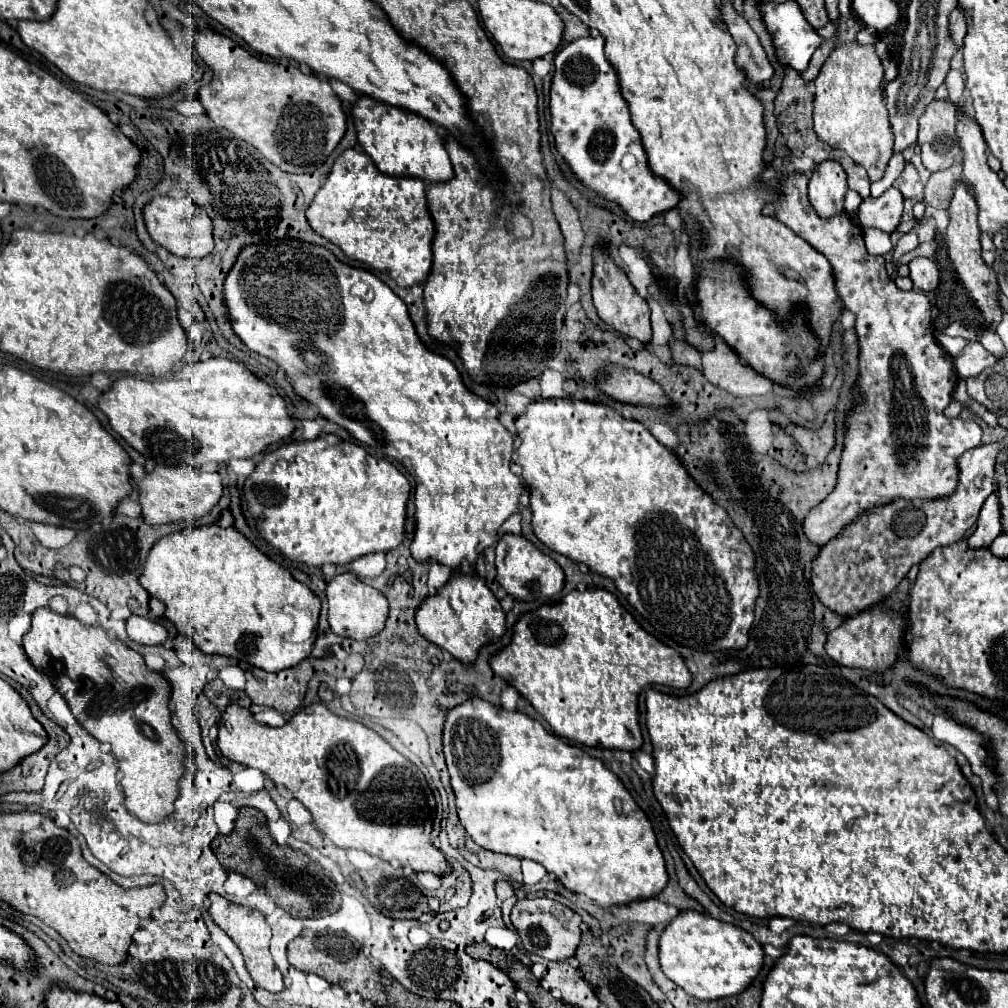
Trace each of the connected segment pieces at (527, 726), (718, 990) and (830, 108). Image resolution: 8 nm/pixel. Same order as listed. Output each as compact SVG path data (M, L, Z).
M468 698L466 702L458 704L456 708L452 708L446 714L442 742L444 742L444 756L446 756L448 772L450 772L450 784L452 784L452 790L456 794L456 808L458 808L460 824L466 828L468 836L478 846L482 846L482 848L486 848L490 852L512 854L512 856L518 856L518 858L530 858L534 862L540 862L548 872L556 874L556 878L568 890L588 896L590 900L598 902L602 908L618 906L618 904L628 904L632 900L642 900L642 898L654 898L666 886L668 874L666 874L664 858L662 858L662 852L658 848L654 830L652 830L646 814L634 802L634 798L624 788L624 784L610 770L604 768L602 760L596 760L592 756L588 756L586 752L582 752L580 748L566 744L560 736L550 734L540 722L532 720L530 716L526 716L522 712L508 712L508 710L504 710L500 706L494 706L494 704L490 704L490 702L482 700L482 698Z
M682 910L658 940L662 972L690 996L716 1000L742 992L762 968L762 946L746 930L696 910Z
M852 42L836 48L816 78L814 130L818 138L832 148L844 150L856 164L864 166L870 182L878 182L884 176L894 144L882 86L884 68L872 44L858 46Z

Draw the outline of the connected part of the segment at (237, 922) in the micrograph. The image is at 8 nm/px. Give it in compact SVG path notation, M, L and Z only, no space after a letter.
M210 894L210 916L212 920L234 940L234 944L240 948L242 956L244 956L244 962L246 962L246 968L252 976L252 980L268 990L268 992L280 992L284 988L282 984L282 974L280 970L276 970L276 964L270 956L270 950L268 950L268 944L270 944L270 924L266 922L266 918L258 912L258 910L252 910L252 908L246 908L246 906L240 906L240 904L232 904L228 900L224 900L220 894Z

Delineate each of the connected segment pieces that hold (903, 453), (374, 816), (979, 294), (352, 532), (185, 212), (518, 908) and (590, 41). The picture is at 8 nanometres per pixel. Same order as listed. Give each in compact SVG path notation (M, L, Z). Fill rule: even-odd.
M788 174L780 188L780 200L766 204L764 212L778 222L786 224L818 252L822 252L834 268L834 278L838 284L838 294L844 308L856 314L856 334L860 344L858 354L858 378L854 388L860 392L862 400L854 404L844 418L844 450L838 468L838 484L834 492L804 520L806 536L824 546L834 536L838 536L848 524L852 524L864 512L890 504L898 498L906 500L940 500L948 498L958 488L958 458L968 450L980 446L982 428L974 420L946 418L944 408L952 402L952 392L958 382L958 374L952 364L952 356L936 342L932 326L930 300L920 290L902 292L890 280L884 268L884 256L872 256L864 248L862 228L852 222L852 218L842 212L834 220L820 220L808 202L804 174Z
M316 702L300 708L282 728L272 728L258 724L252 718L250 710L238 704L230 704L220 718L216 744L226 758L244 766L258 768L274 784L284 786L310 810L314 824L336 846L346 850L364 850L388 862L396 860L398 864L410 866L416 872L432 872L438 876L448 872L450 866L444 854L430 842L436 802L424 774L368 726L348 718L340 718L332 714L326 704Z
M958 180L954 184L954 194L948 208L950 224L946 228L946 244L948 244L948 256L954 264L954 270L958 272L958 278L962 280L964 288L968 290L970 298L976 302L976 306L982 310L986 324L994 330L1000 322L1000 302L998 302L998 284L996 274L984 264L980 258L980 230L978 230L978 204L974 194L970 194L968 184L964 180Z
M322 434L322 436L314 438L314 440L288 442L288 444L278 446L276 450L266 452L264 458L256 464L254 472L248 476L248 480L244 484L244 498L246 498L250 514L256 520L256 528L262 534L262 538L266 538L274 548L278 548L290 560L304 562L308 566L322 566L326 562L330 562L330 564L346 564L346 562L352 562L358 556L370 554L370 552L388 552L388 550L396 548L402 542L402 536L404 536L404 518L406 518L408 492L410 492L410 482L406 480L406 476L392 462L388 462L384 458L380 458L380 460L368 458L368 454L366 454L366 450L362 446L358 446L354 442L348 442L348 440L342 440L342 438L334 436L334 434Z
M154 196L144 208L144 222L152 236L152 240L160 246L164 246L168 252L176 256L186 258L202 258L214 248L212 240L212 220L208 220L208 214L202 206L194 204L190 196L174 198L174 196Z
M524 898L518 900L512 908L512 924L530 954L548 958L548 960L568 960L574 956L580 942L580 924L582 918L572 912L568 906L550 900L550 898Z
M602 36L572 40L556 54L550 86L550 116L556 150L582 186L596 192L600 198L618 204L636 222L646 222L654 214L666 212L678 204L678 192L674 192L664 180L656 178L648 168L640 134L630 122L628 104L620 94L614 68L610 68L604 58ZM626 152L634 154L638 160L636 168L630 172L620 166Z

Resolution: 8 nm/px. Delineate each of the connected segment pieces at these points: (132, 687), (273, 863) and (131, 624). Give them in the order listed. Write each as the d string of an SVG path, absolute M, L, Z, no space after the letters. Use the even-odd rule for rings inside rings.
M38 608L32 614L32 628L24 634L22 646L34 664L36 670L44 672L52 684L64 692L74 718L100 742L112 746L112 754L118 760L122 772L122 792L124 806L134 812L142 822L162 822L168 814L174 812L174 800L178 796L178 780L184 774L186 746L180 740L176 728L170 724L170 684L160 674L146 666L144 658L128 648L118 638L108 638L106 630L84 626L72 616L62 616L50 608Z
M240 808L236 828L228 836L218 836L212 842L212 852L226 870L250 876L290 916L322 918L340 910L340 892L336 884L326 878L322 868L302 852L294 852L288 846L278 846L268 834L264 814L256 808Z
M130 616L126 620L126 630L128 630L130 640L134 640L138 644L146 644L146 646L164 644L164 640L168 638L168 632L162 624L142 618L142 616Z

